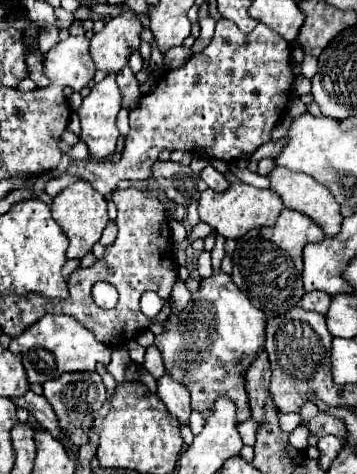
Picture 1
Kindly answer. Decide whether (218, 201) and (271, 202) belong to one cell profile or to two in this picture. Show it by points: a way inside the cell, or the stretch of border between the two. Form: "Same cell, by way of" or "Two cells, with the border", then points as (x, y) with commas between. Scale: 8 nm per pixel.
Same cell, by way of (225, 204)

